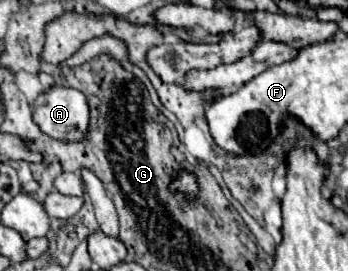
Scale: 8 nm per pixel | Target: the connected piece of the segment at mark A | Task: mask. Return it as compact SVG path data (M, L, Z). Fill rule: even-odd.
M53 85L43 91L31 105L33 121L39 129L63 141L79 141L89 125L89 105L81 91Z

